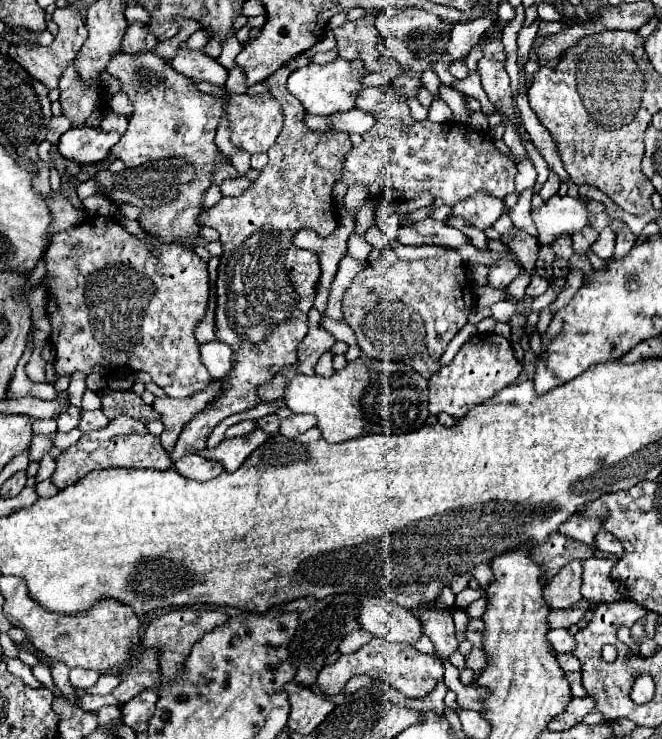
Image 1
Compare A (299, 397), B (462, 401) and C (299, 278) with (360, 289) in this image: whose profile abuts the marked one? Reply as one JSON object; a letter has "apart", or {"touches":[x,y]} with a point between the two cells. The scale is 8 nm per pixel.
{"A":{"touches":[399,362]},"B":{"touches":[433,373]},"C":"apart"}

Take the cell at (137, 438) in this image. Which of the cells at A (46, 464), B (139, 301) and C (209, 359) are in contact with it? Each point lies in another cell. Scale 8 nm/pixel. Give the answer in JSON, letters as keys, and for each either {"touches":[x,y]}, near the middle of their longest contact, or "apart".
{"A":{"touches":[53,469]},"B":"apart","C":"apart"}

